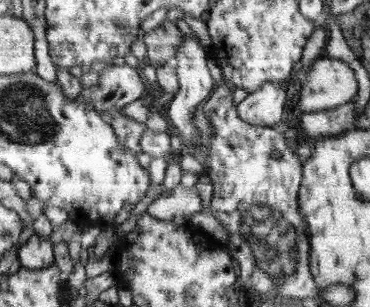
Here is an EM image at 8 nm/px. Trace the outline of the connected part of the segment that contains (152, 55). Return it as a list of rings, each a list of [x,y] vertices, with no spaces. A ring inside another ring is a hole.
[[[164,20],[156,29],[146,33],[143,41],[151,63],[154,66],[162,66],[174,61],[177,47],[185,41],[185,36],[173,21]]]

